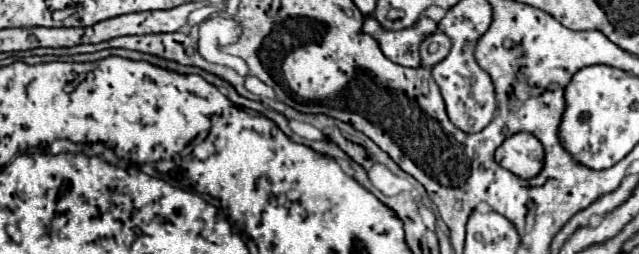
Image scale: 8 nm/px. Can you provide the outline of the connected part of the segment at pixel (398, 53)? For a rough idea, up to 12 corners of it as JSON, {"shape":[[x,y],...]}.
{"shape":[[366,19],[364,33],[402,67],[420,67],[418,55],[406,55],[404,31],[388,31]]}

